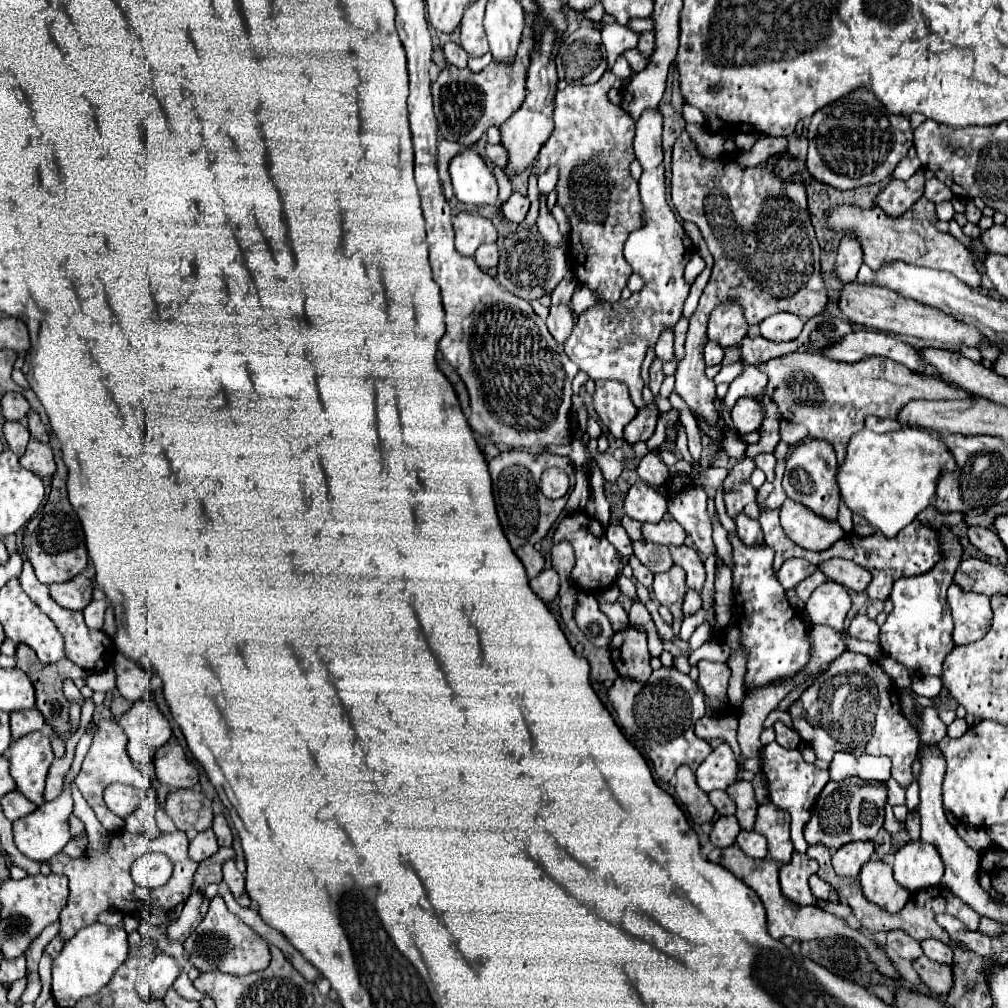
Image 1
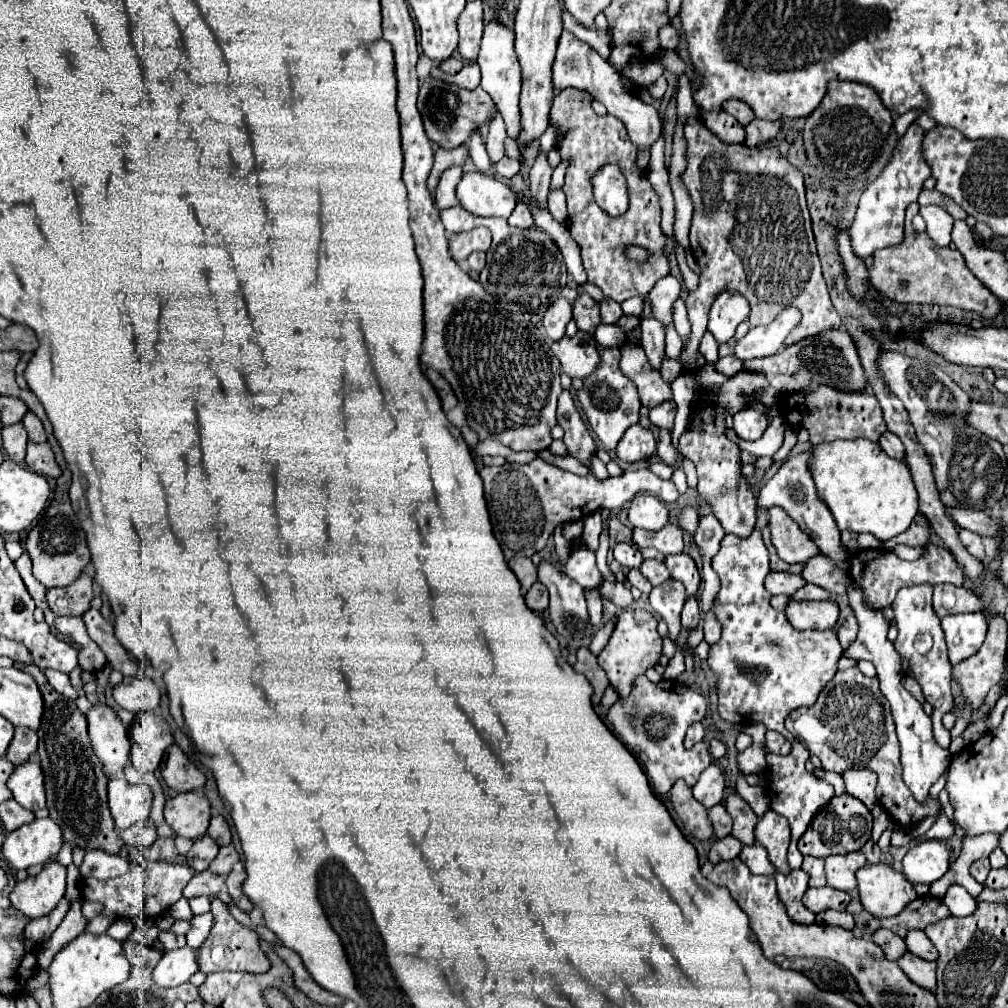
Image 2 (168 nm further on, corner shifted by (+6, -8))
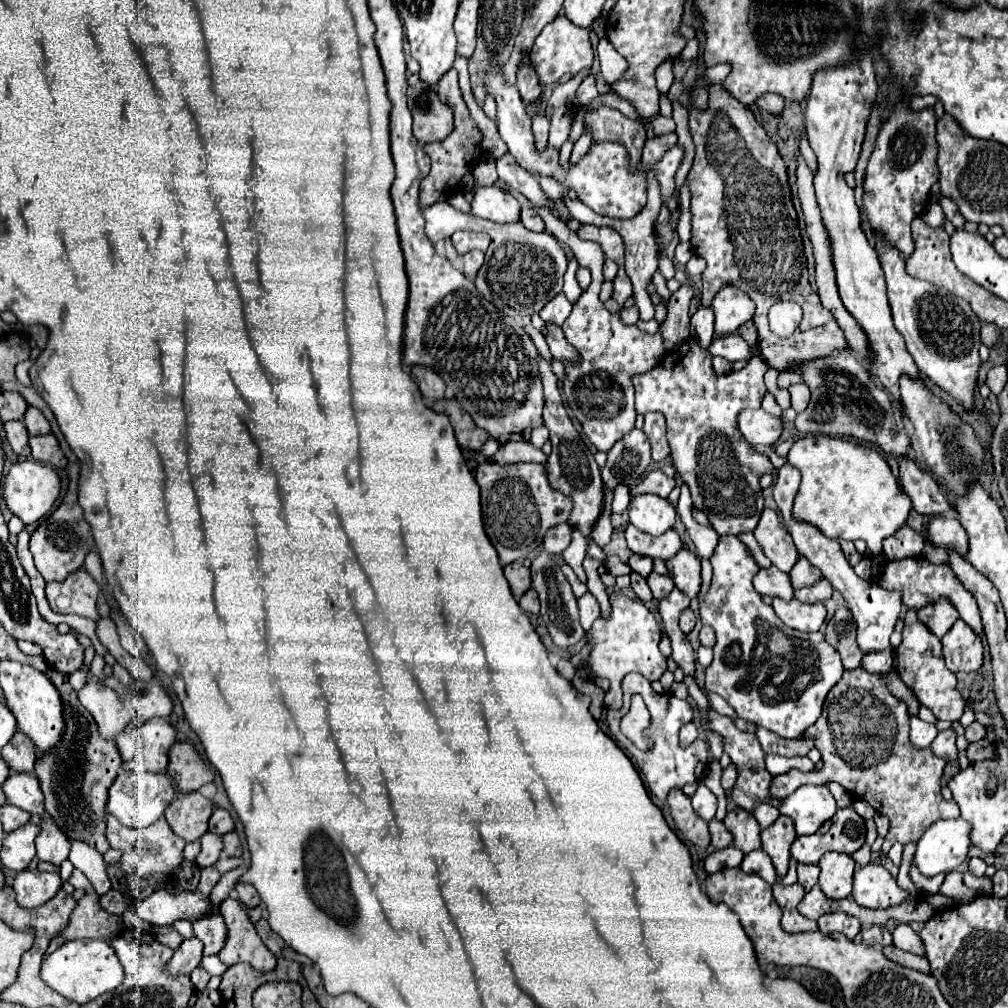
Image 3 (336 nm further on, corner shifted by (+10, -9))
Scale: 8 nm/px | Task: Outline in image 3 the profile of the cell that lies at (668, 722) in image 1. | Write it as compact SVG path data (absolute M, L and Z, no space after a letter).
M630 673L624 677L622 681L622 689L624 689L624 707L630 707L630 697L634 693L642 693L644 701L646 701L646 707L652 715L652 725L650 725L650 737L654 741L654 747L650 751L640 751L638 747L634 747L634 743L622 735L620 731L620 719L622 719L622 709L618 711L610 711L608 713L608 723L610 723L610 731L616 739L616 743L620 745L620 749L624 749L624 753L632 759L632 763L636 765L638 771L642 771L646 783L648 783L648 789L652 795L656 795L660 801L666 799L666 795L672 791L672 789L682 789L686 783L694 783L694 781L700 781L704 777L704 771L706 771L706 765L708 765L708 743L706 741L696 741L694 745L682 749L680 743L678 743L678 731L684 723L692 721L694 717L694 711L690 707L688 701L682 701L682 699L676 699L674 695L670 693L654 693L654 689L650 687L650 681L644 679L642 675L638 673Z

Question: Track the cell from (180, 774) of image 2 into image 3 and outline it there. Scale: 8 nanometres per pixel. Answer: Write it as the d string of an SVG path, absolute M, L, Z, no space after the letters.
M176 743L170 749L170 763L166 771L184 793L198 791L202 785L214 779L214 773L192 743Z

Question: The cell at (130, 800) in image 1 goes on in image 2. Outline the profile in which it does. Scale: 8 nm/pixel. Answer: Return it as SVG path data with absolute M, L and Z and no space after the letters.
M124 778L108 782L108 808L118 830L146 820L152 806L152 792L146 784L132 786Z

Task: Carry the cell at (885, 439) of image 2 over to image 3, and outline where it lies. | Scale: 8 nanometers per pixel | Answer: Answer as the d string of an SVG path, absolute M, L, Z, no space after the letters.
M912 459L900 461L898 471L900 471L904 491L912 499L912 505L918 513L922 513L922 515L942 515L944 511L952 509L944 491L940 491L936 479L930 473L920 471Z

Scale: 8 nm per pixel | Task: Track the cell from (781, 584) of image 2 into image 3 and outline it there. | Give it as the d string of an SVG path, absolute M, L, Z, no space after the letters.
M774 565L768 569L760 569L758 575L754 577L754 587L760 595L770 595L770 597L780 597L784 601L794 597L794 589L790 585L788 573L782 573Z

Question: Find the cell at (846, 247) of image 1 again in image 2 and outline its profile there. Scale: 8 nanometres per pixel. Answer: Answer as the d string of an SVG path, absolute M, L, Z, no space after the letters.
M912 124L908 128L908 132L904 134L904 138L898 142L894 156L890 158L890 164L862 192L860 204L856 210L856 218L854 218L852 226L848 228L852 250L860 260L866 260L878 248L888 248L888 246L900 244L904 238L904 212L906 212L908 204L918 198L918 194L922 192L924 180L930 176L930 168L920 154L922 136L924 136L924 130L916 124Z

